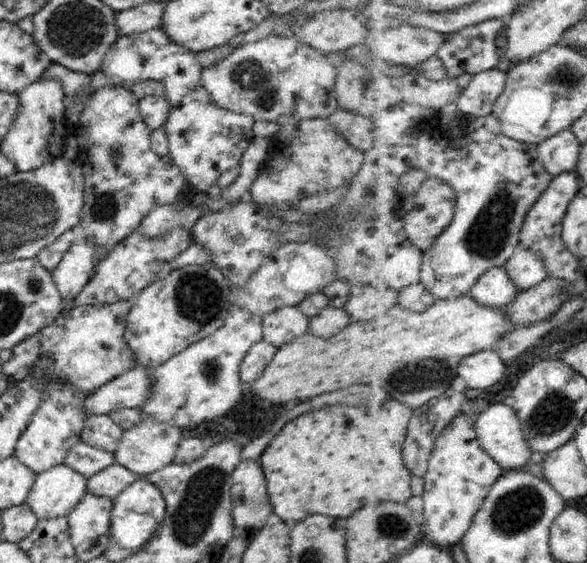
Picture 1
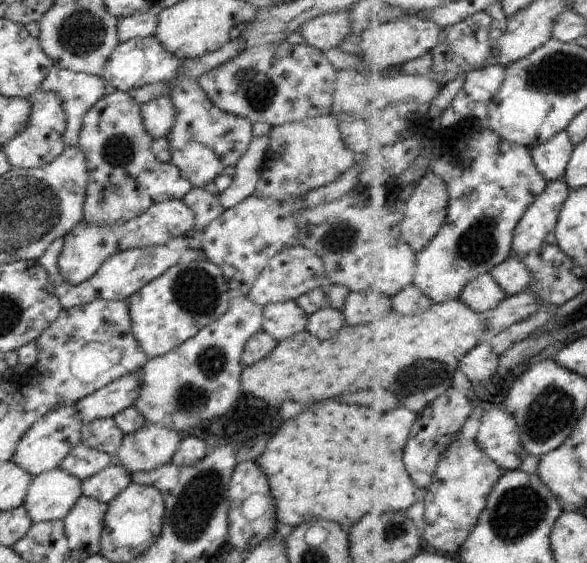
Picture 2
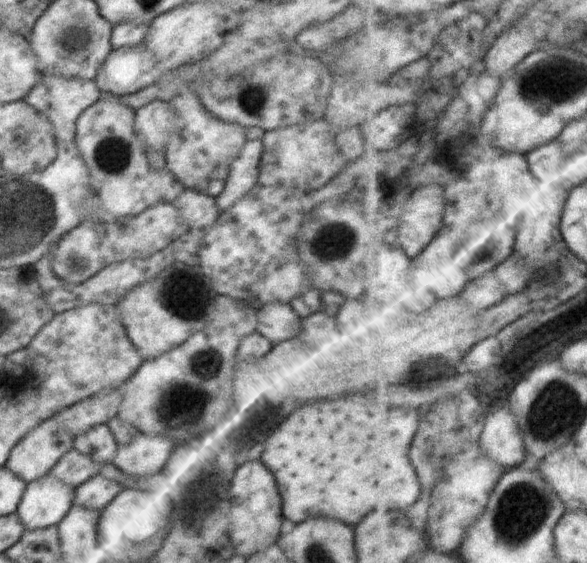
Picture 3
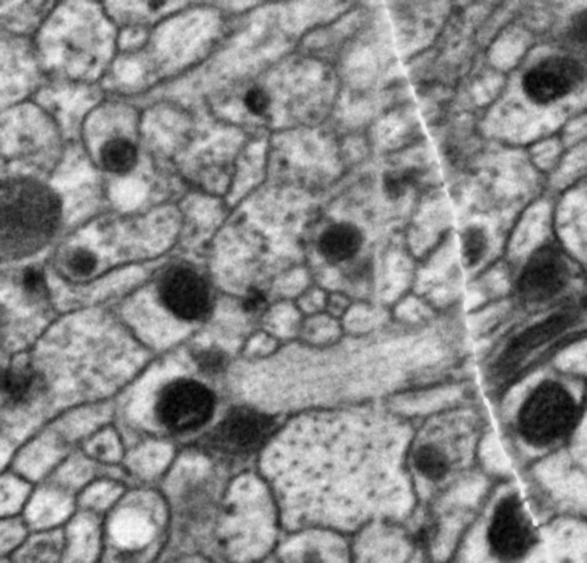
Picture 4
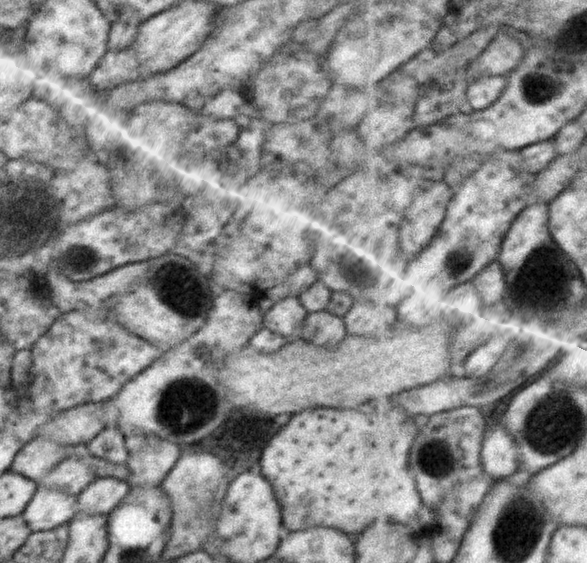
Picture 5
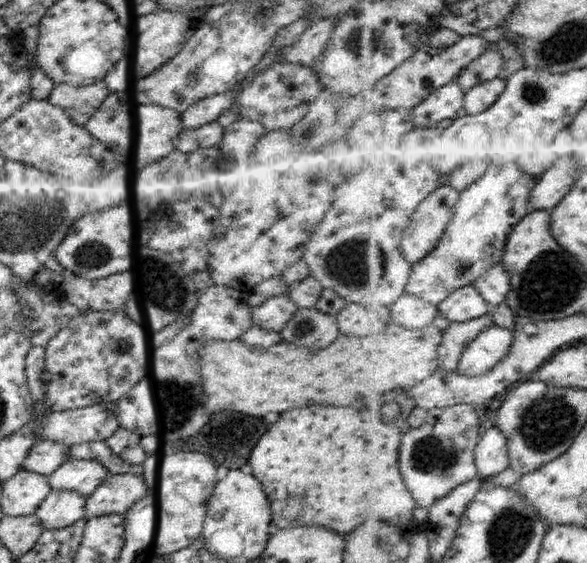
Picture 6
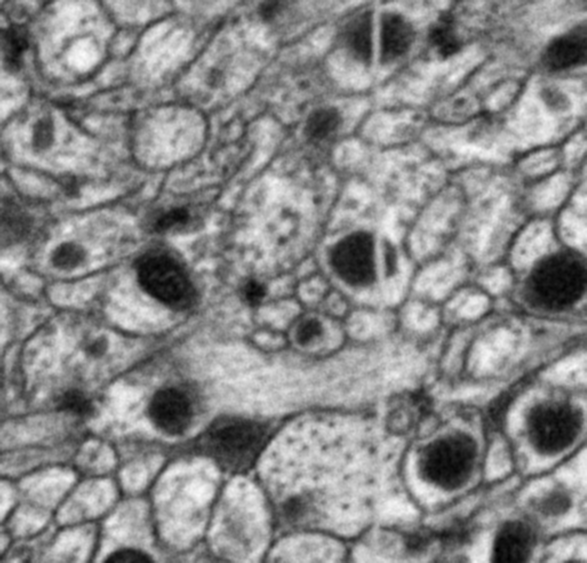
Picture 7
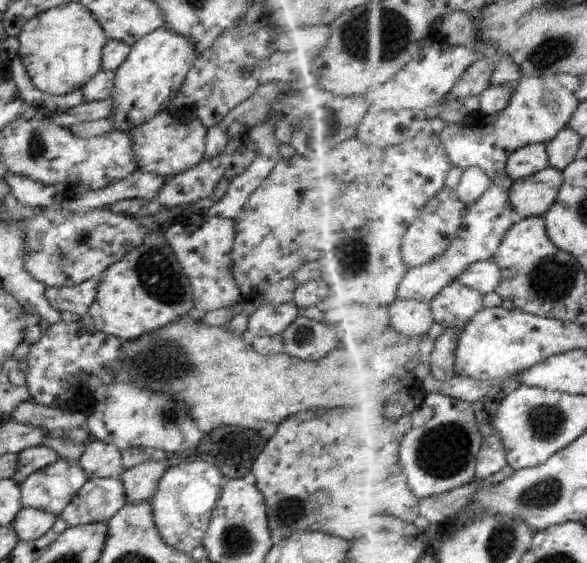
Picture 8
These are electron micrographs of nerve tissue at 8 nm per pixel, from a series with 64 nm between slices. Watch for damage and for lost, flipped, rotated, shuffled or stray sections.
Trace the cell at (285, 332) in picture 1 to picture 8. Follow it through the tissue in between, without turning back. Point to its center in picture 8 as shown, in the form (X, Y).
(270, 320)

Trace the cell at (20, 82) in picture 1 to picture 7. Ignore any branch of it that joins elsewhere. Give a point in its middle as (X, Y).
(6, 91)

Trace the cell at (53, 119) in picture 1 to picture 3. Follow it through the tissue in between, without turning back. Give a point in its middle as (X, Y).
(38, 151)

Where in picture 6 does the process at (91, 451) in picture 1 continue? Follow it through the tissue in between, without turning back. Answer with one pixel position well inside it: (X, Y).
(82, 477)

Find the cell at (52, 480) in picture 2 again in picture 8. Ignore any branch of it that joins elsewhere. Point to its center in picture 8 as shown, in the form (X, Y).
(29, 524)

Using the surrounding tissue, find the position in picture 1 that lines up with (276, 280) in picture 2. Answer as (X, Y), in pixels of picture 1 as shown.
(275, 283)

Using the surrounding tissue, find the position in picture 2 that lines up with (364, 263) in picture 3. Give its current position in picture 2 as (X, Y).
(369, 259)

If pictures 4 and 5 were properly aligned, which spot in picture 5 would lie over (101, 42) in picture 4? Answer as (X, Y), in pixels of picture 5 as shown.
(94, 35)

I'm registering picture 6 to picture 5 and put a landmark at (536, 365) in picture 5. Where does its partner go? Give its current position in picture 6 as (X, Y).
(530, 362)

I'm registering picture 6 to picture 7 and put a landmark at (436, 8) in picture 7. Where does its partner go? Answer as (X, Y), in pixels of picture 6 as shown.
(424, 10)

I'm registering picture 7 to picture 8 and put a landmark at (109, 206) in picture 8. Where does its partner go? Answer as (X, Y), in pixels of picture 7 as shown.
(111, 202)

